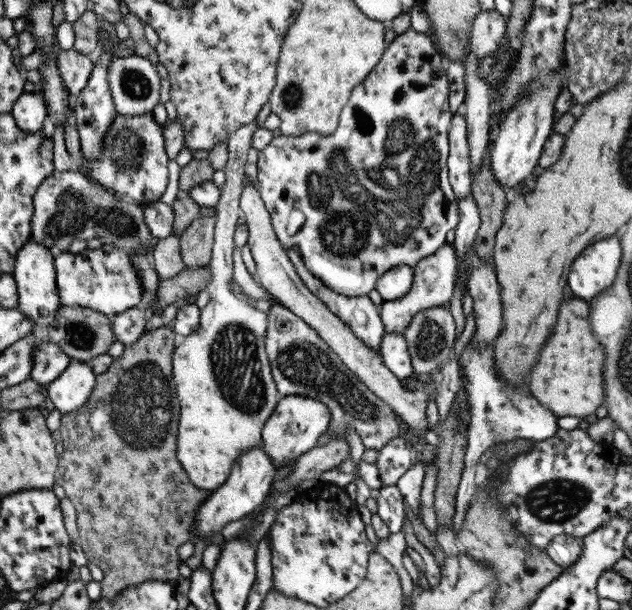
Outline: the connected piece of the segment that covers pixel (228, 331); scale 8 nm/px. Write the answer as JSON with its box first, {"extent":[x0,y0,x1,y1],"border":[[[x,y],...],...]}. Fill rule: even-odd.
{"extent":[172,120,280,492],"border":[[[254,120],[254,122],[234,131],[227,140],[229,159],[224,167],[225,183],[221,189],[219,201],[215,206],[217,209],[215,235],[211,262],[207,264],[211,272],[211,279],[206,288],[210,293],[210,300],[201,309],[198,328],[186,336],[184,345],[175,347],[172,355],[175,394],[180,400],[180,412],[182,412],[182,416],[179,418],[176,457],[192,484],[210,492],[217,490],[226,482],[234,464],[243,452],[260,444],[264,423],[274,412],[280,399],[265,351],[265,334],[268,326],[267,313],[248,305],[245,301],[240,301],[230,290],[230,284],[233,280],[233,247],[235,246],[233,236],[238,225],[238,218],[242,216],[239,202],[243,191],[245,164],[249,150],[252,148],[253,134],[259,128],[257,121]]]}

